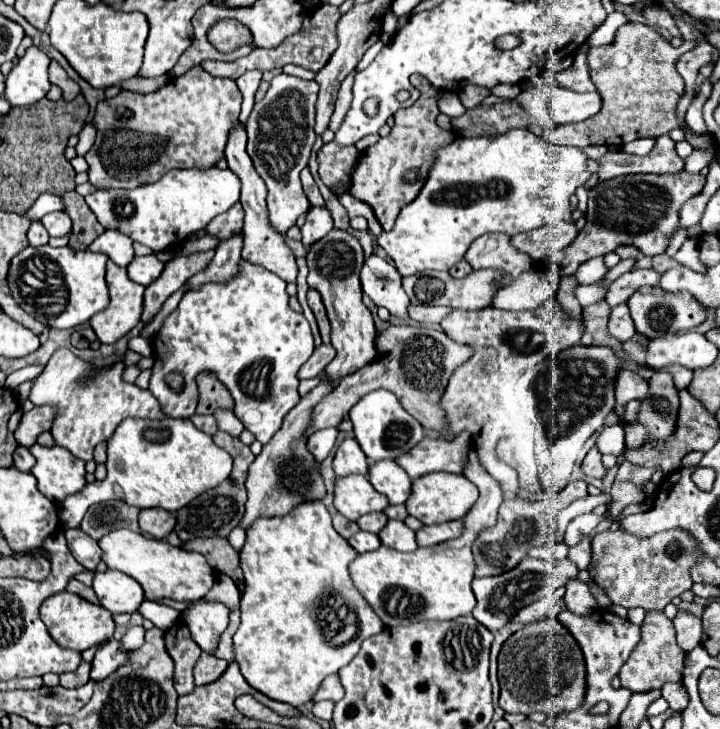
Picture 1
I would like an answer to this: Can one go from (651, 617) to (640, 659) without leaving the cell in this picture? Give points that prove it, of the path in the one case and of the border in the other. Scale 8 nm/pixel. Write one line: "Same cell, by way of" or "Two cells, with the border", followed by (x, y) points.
Same cell, by way of (663, 627)

